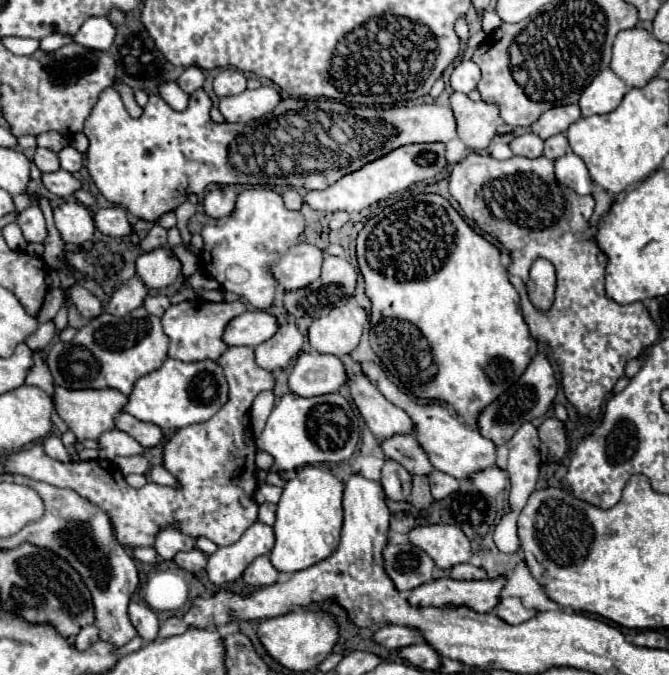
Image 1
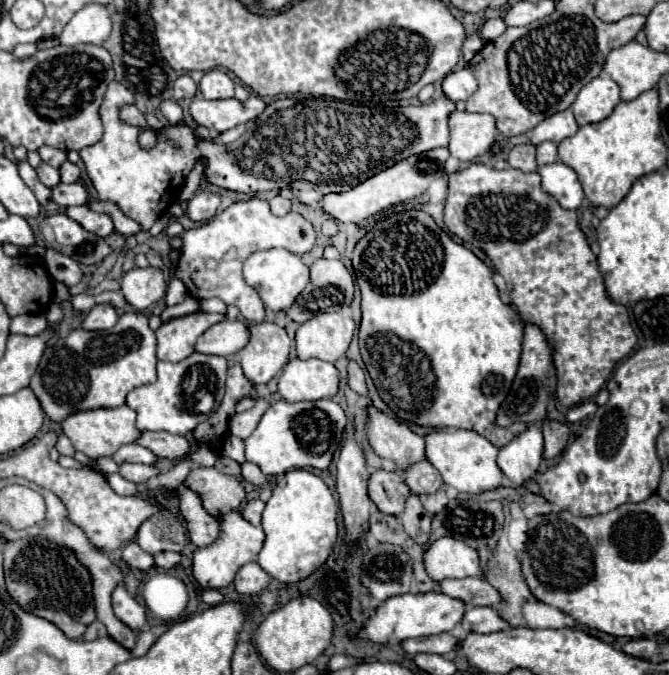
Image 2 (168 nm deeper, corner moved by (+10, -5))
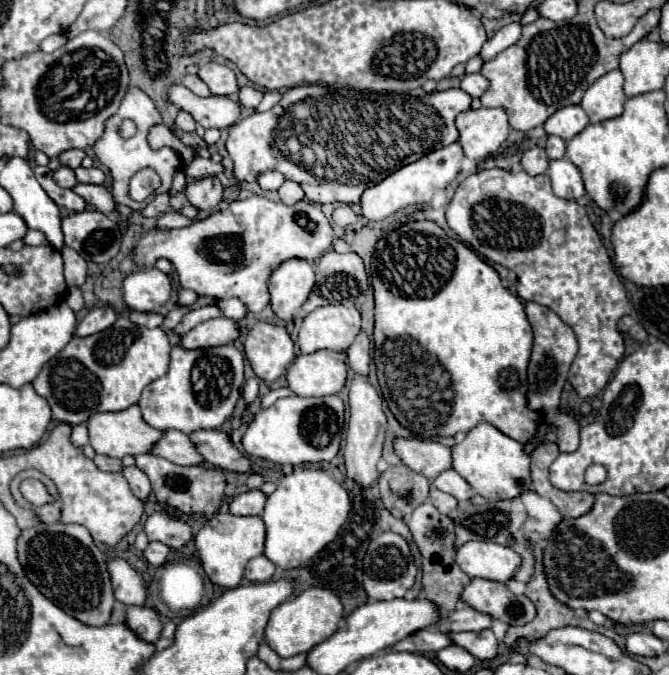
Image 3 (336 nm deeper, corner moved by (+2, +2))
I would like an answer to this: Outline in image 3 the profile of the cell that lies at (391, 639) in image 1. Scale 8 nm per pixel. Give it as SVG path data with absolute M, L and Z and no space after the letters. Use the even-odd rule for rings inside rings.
M480 630L480 632L446 632L452 644L466 648L476 658L494 658L498 652L498 642L492 630Z

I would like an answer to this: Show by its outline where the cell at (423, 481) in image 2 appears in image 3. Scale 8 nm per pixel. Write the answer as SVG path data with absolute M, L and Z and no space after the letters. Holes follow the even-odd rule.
M452 468L448 472L440 472L440 476L432 480L432 484L442 492L452 494L456 500L468 500L474 496L474 490L470 488L470 484Z

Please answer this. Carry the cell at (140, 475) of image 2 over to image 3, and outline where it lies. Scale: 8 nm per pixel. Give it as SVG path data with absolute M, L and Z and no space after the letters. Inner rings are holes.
M140 454L136 456L136 466L150 478L152 490L158 498L158 502L168 504L182 514L204 514L212 516L218 512L218 508L224 502L224 490L226 490L226 476L224 470L214 466L178 466L172 464L166 458L158 458L152 454Z

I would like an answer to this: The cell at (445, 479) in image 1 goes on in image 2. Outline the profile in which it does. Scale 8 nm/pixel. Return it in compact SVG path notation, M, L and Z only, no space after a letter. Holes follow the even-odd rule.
M438 491L438 493L432 493L432 495L422 495L420 501L422 501L422 505L424 505L424 509L426 509L428 513L436 515L436 513L440 513L440 511L446 507L448 497L446 497L444 491Z

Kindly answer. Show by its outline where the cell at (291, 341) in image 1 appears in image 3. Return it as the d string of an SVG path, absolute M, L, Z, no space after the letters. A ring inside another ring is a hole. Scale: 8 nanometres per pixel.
M258 322L246 336L246 358L254 370L254 374L258 378L262 378L264 382L274 382L278 380L286 368L290 366L290 362L294 360L294 342L288 334L288 330L284 326L276 326L276 324L268 324L268 322Z

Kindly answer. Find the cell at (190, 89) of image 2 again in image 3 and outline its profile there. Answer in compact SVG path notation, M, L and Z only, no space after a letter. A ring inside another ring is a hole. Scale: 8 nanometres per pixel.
M192 74L192 76L186 76L184 80L182 80L182 84L186 86L186 88L190 88L194 94L198 94L198 96L210 96L210 90L208 90L208 86L196 76L196 74Z

